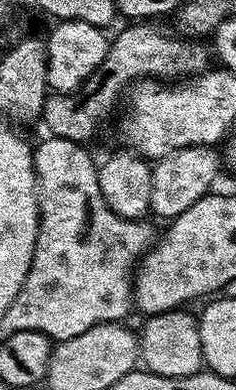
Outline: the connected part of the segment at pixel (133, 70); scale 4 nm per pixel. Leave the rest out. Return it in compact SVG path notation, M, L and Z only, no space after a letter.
M138 20L133 24L126 24L126 27L119 32L115 38L107 45L104 60L94 69L94 74L82 85L75 94L51 93L47 97L42 116L41 125L46 125L51 135L55 138L72 140L83 144L89 143L89 138L105 124L110 118L110 113L114 110L114 105L119 105L120 99L129 91L135 82L152 78L155 80L181 80L183 78L193 78L196 74L205 74L211 69L212 50L209 45L205 46L205 41L197 38L187 38L177 32L169 34L166 30L161 30L158 24L151 24L146 20Z

